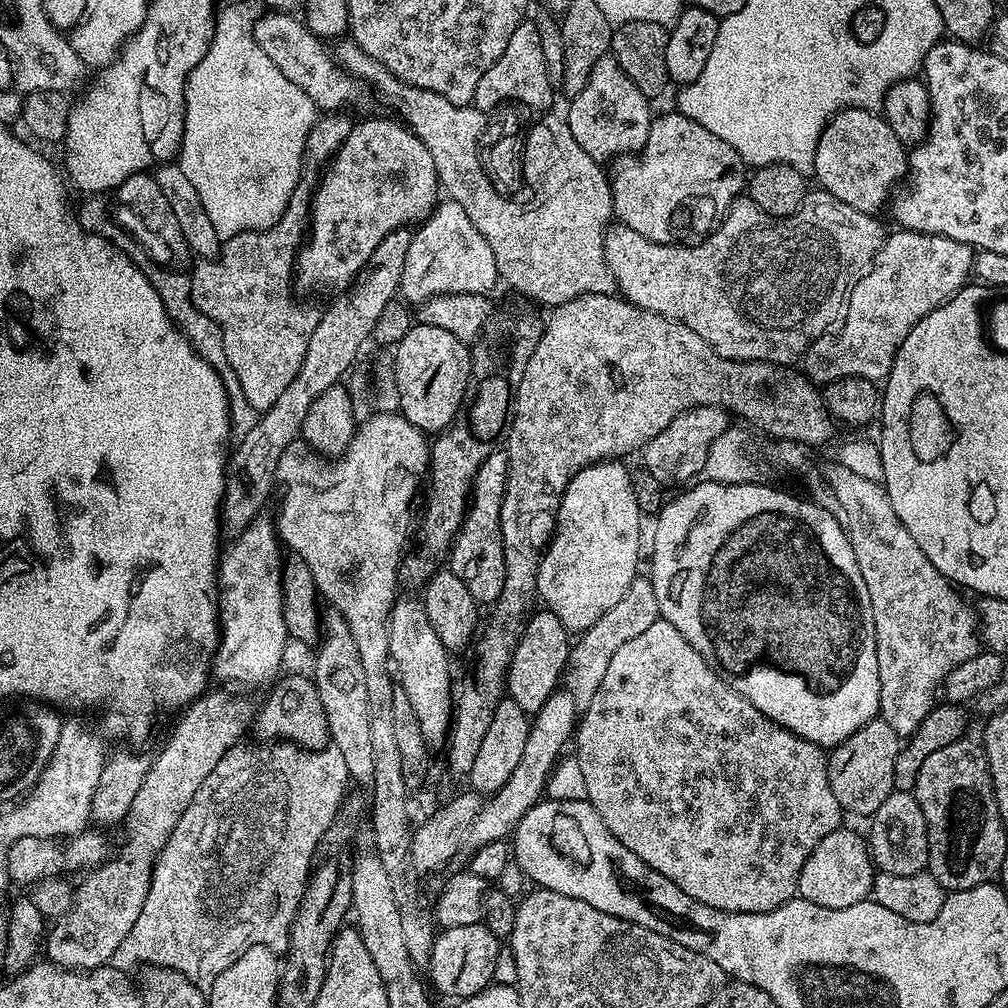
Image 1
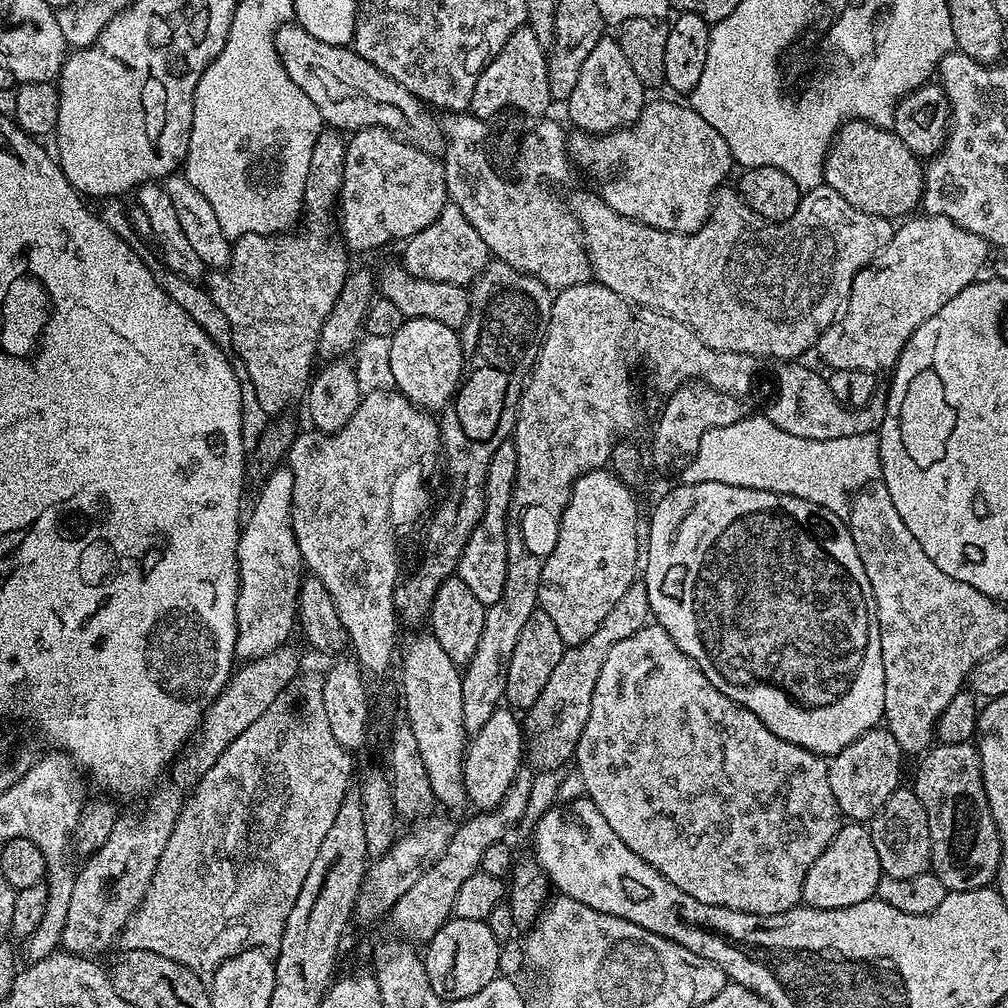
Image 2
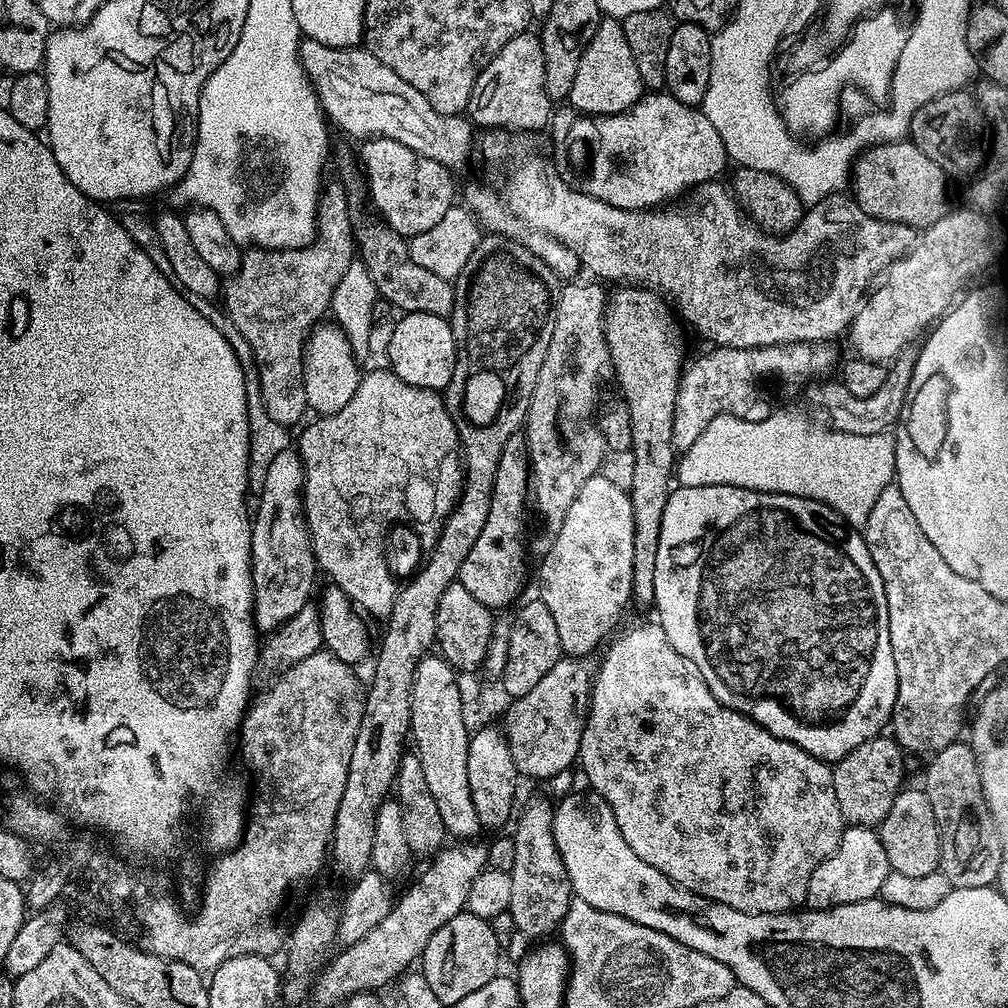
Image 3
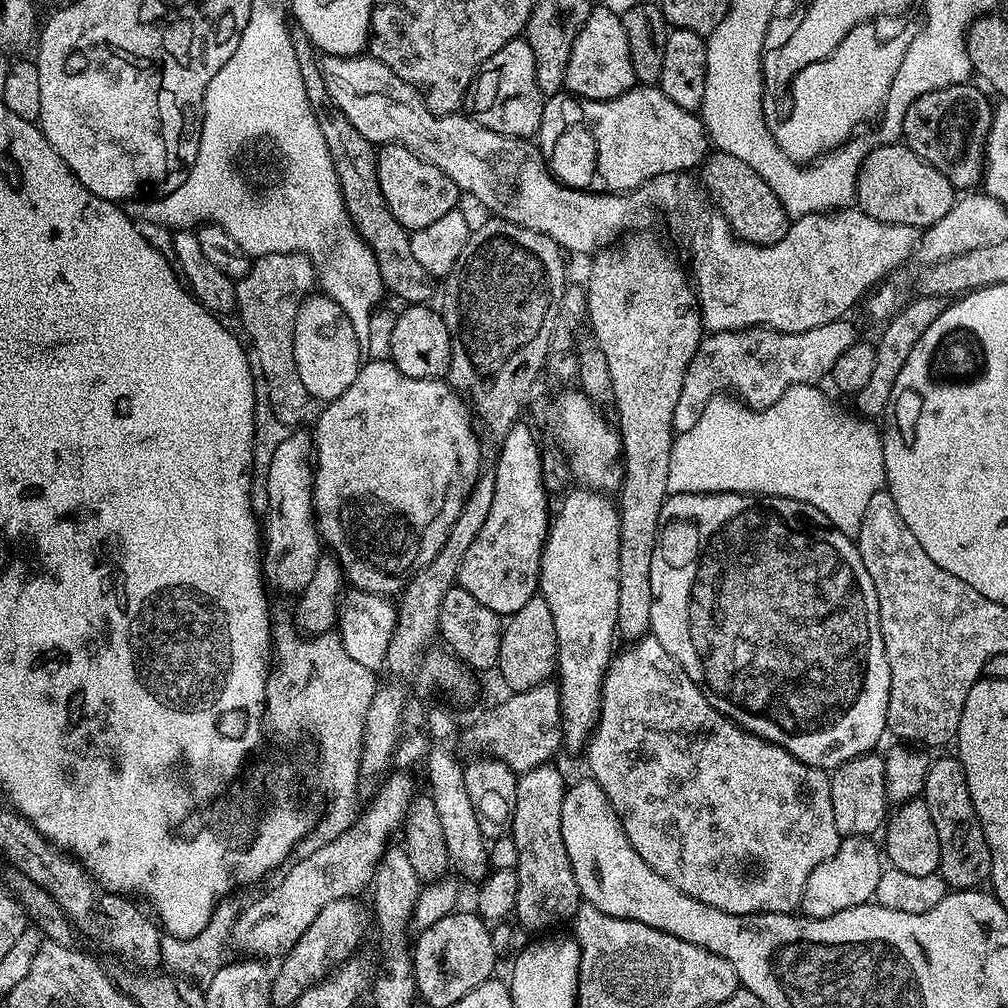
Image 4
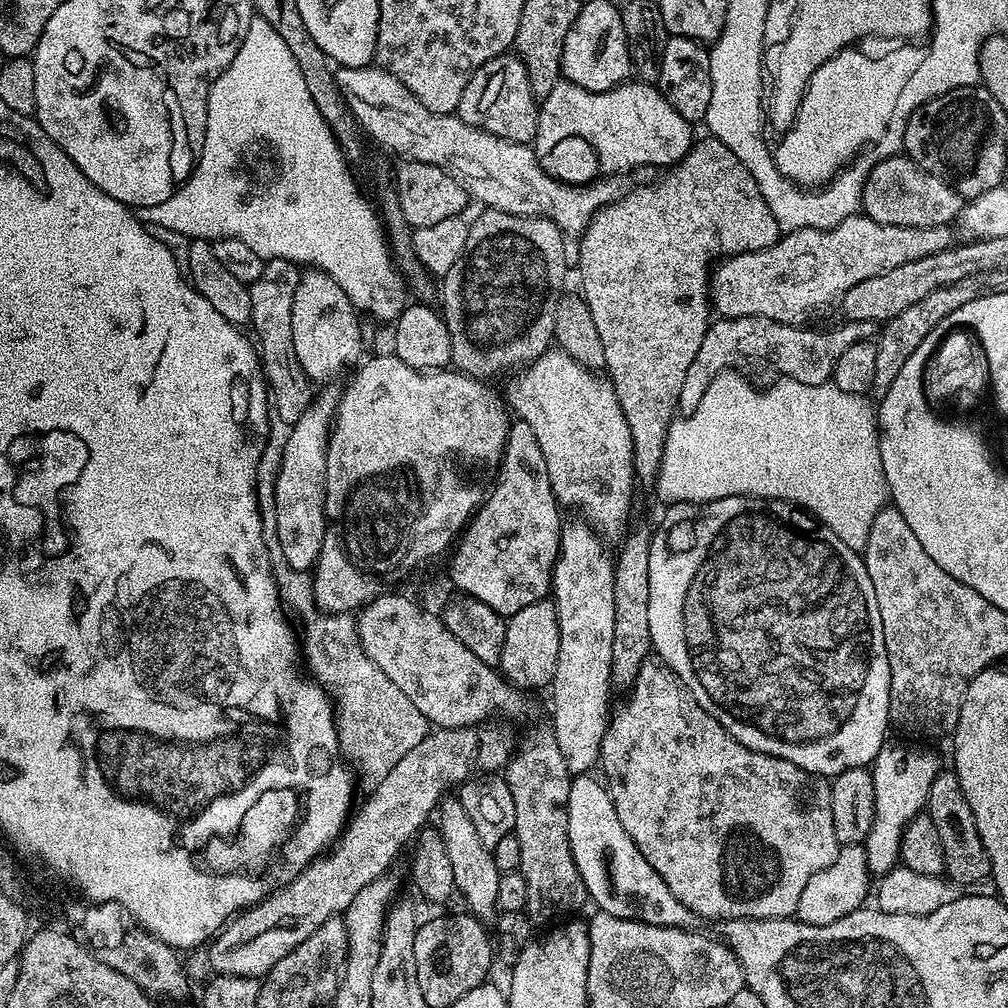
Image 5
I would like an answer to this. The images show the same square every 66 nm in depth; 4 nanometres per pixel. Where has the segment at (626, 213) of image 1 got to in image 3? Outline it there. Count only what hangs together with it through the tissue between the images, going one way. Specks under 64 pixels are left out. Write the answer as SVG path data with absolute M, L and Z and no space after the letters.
M666 90L649 91L625 112L613 116L585 116L571 106L557 107L550 121L551 132L551 159L566 183L610 206L631 212L659 209L667 205L664 204L667 200L680 195L683 197L696 185L716 180L719 172L730 164L726 146L722 138L718 138L718 130L714 130L714 125L710 118L706 118L704 111L678 102L678 98L674 98Z

